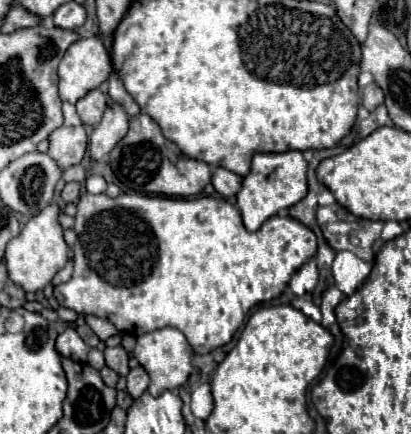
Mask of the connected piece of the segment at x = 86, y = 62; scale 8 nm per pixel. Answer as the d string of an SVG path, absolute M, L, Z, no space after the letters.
M80 38L64 54L58 66L60 98L72 104L108 80L112 72L108 50L102 38Z

